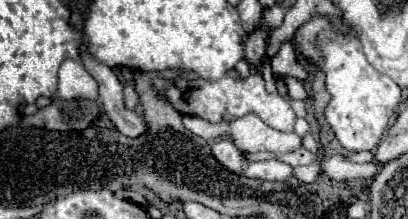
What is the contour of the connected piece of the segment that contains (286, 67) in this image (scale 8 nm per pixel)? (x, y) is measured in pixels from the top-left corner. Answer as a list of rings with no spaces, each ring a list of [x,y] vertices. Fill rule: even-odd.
[[[286,40],[280,50],[270,58],[270,56],[262,56],[262,64],[270,62],[272,64],[272,72],[276,76],[276,86],[278,86],[278,94],[280,96],[288,96],[288,86],[286,86],[286,78],[296,78],[300,82],[306,82],[310,78],[308,70],[302,66],[296,46],[292,40]]]

